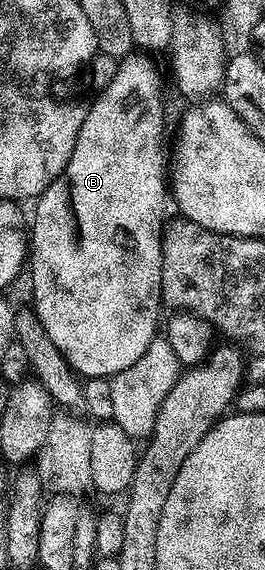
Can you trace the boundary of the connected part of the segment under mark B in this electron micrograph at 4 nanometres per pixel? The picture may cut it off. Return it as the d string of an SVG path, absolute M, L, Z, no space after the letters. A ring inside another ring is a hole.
M132 55L119 61L119 70L113 75L113 79L109 79L109 83L104 89L98 90L96 99L92 105L86 106L87 114L81 123L81 131L77 131L77 143L73 147L73 155L69 155L69 163L65 167L65 171L54 183L48 187L45 192L37 198L35 205L35 221L29 225L29 273L31 269L31 301L36 319L44 329L44 335L51 339L57 347L57 351L64 356L65 360L71 365L80 378L86 377L104 377L110 379L116 377L121 371L125 371L125 367L133 367L133 363L137 363L137 359L141 359L141 355L145 355L145 347L149 347L149 343L157 336L158 327L161 325L161 317L159 321L159 309L161 310L161 302L163 300L163 292L161 291L161 267L163 266L163 231L165 228L165 220L163 221L163 212L167 209L167 201L169 205L169 181L165 176L163 178L163 81L159 78L159 73L155 70L151 63L152 58L147 55Z

